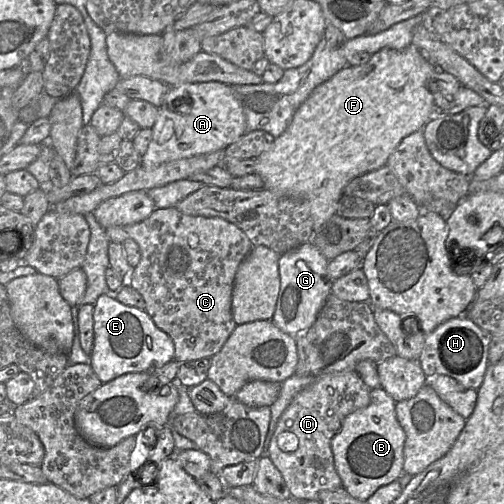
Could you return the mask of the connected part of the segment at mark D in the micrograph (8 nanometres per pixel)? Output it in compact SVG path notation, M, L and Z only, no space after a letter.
M353 370L320 375L293 398L279 418L266 449L291 497L313 500L322 491L342 487L334 465L331 440L346 416L370 404L370 392L371 389Z

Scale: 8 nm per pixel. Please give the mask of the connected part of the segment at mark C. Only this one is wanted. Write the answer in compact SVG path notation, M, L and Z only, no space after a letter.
M175 207L155 209L138 223L108 227L105 233L110 242L122 244L132 239L138 244L140 260L131 269L128 284L142 296L144 310L155 325L172 339L175 347L173 360L181 364L211 358L219 352L237 325L232 317L232 289L236 271L253 247L246 234L222 218L189 216Z

